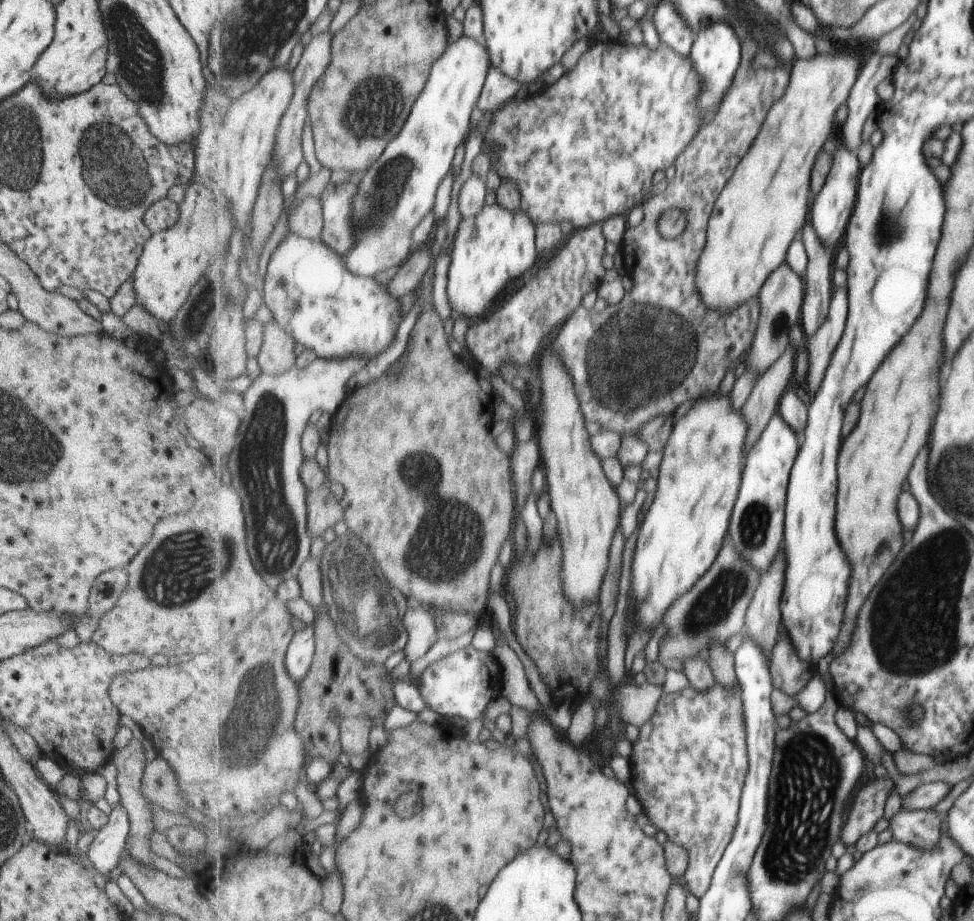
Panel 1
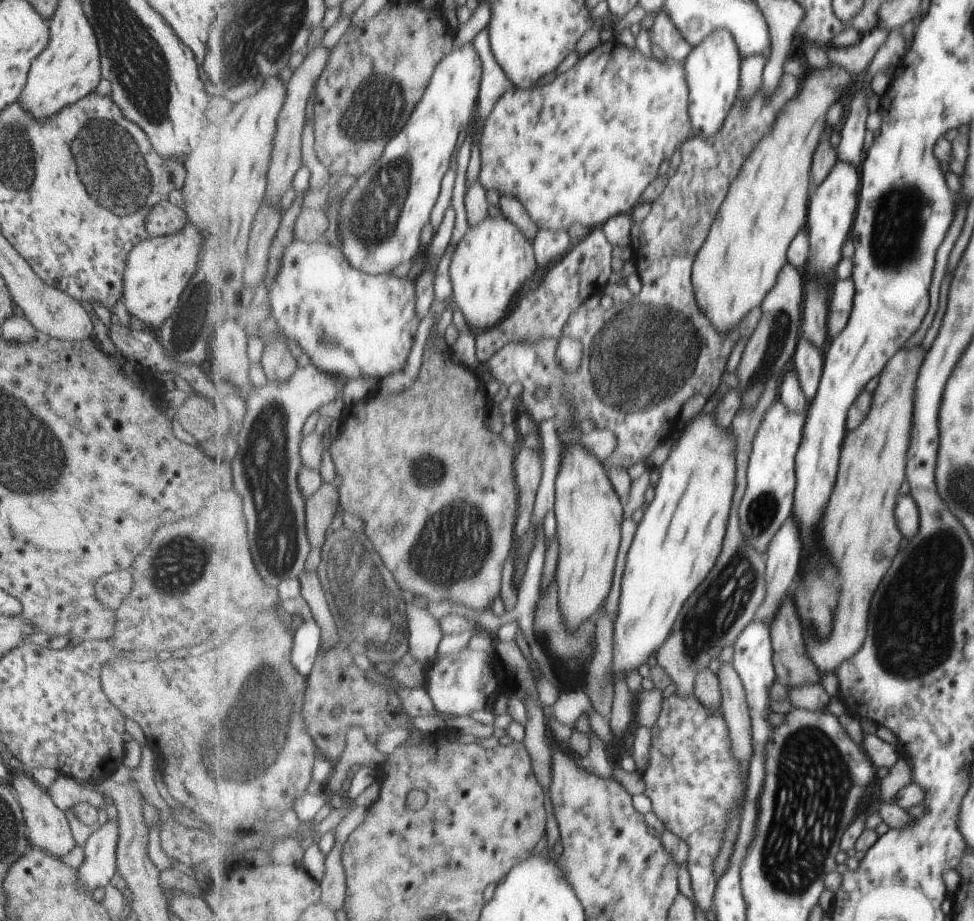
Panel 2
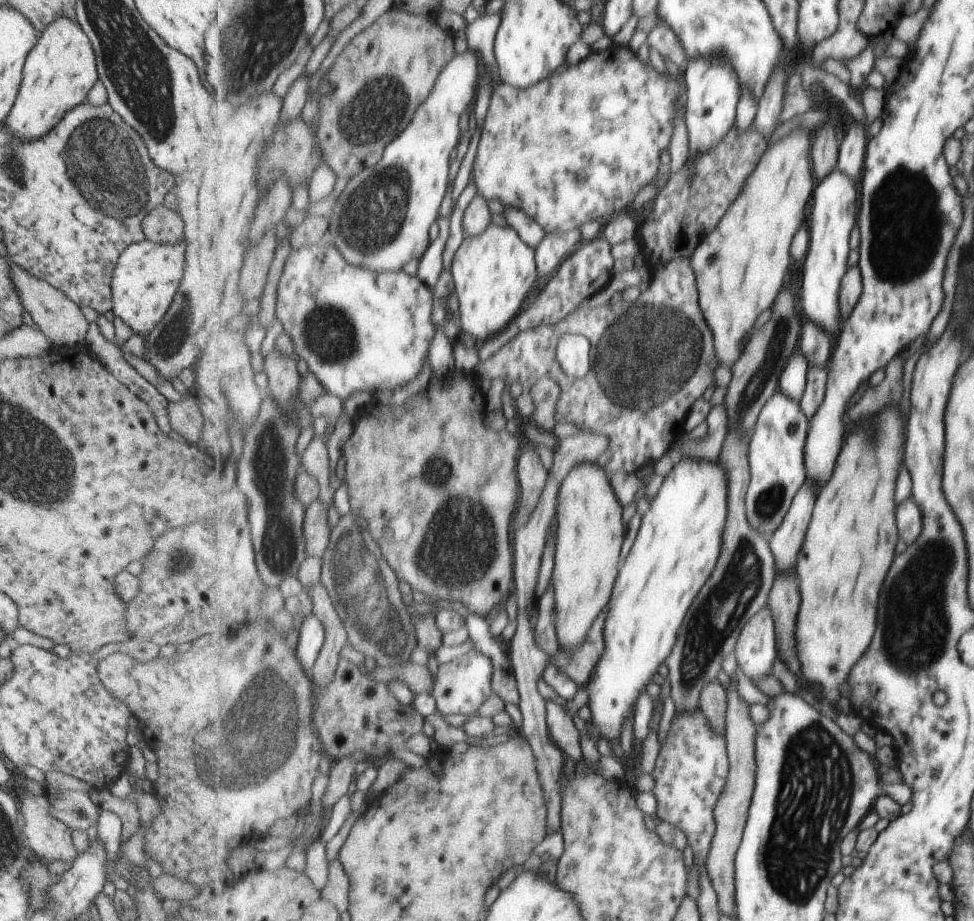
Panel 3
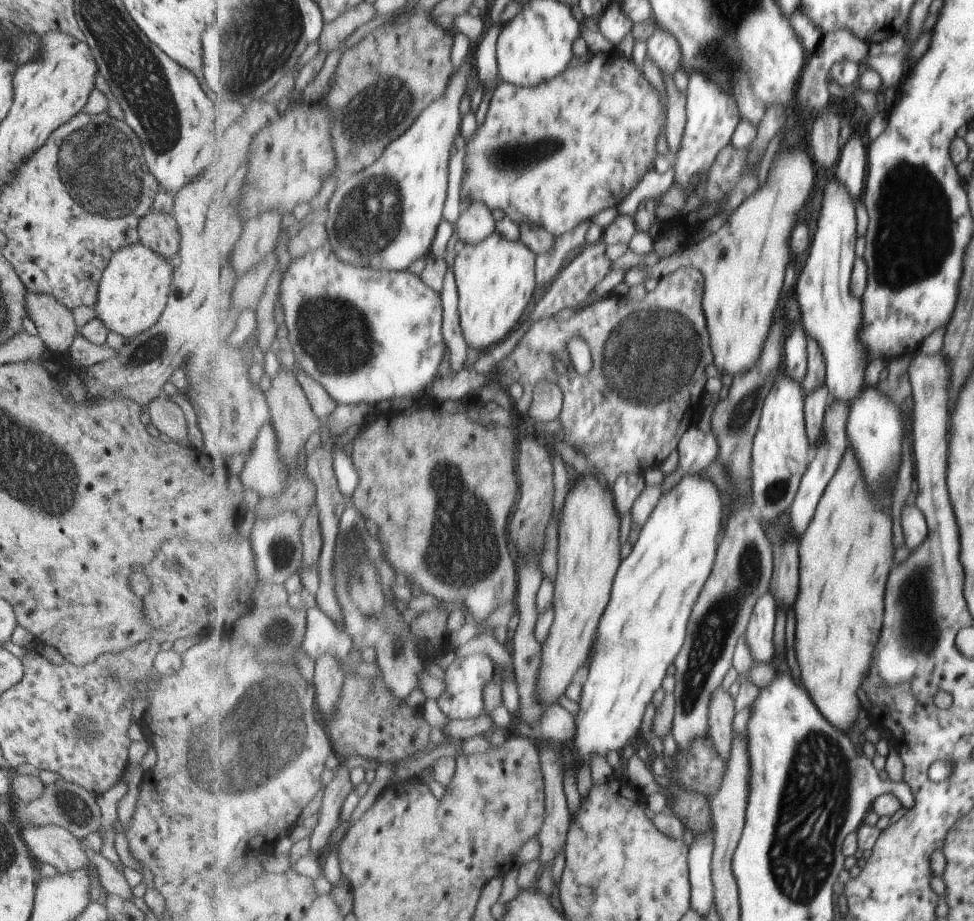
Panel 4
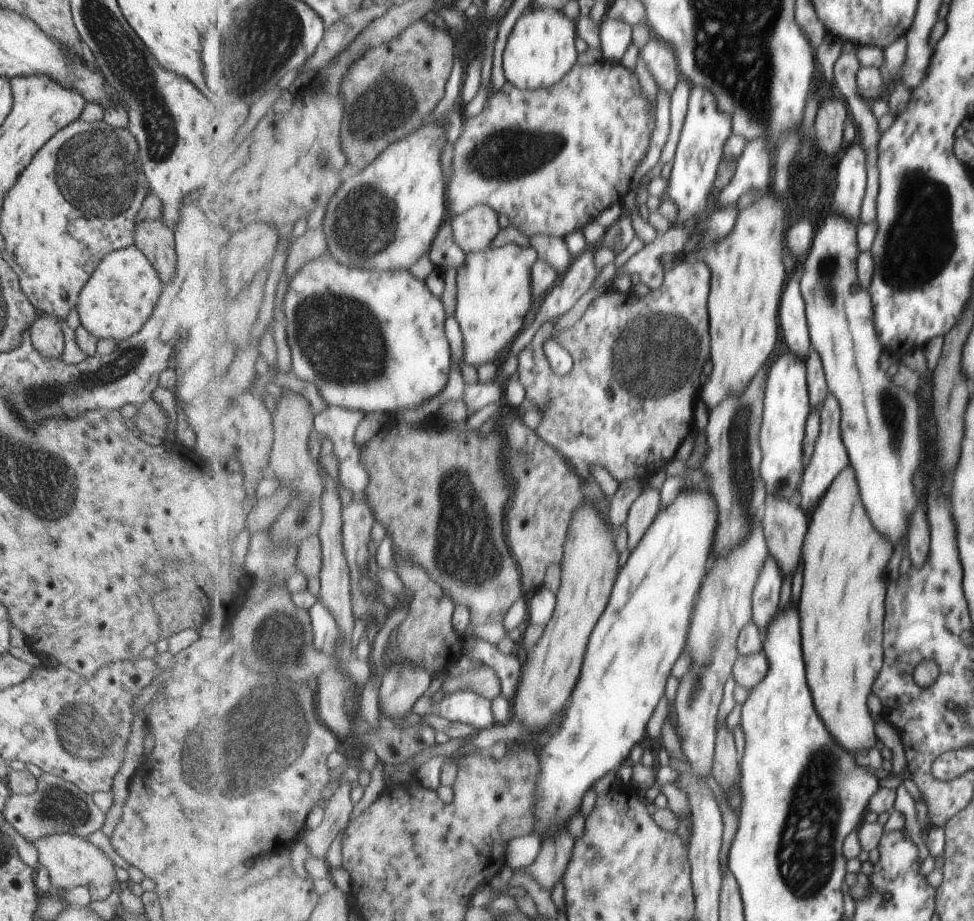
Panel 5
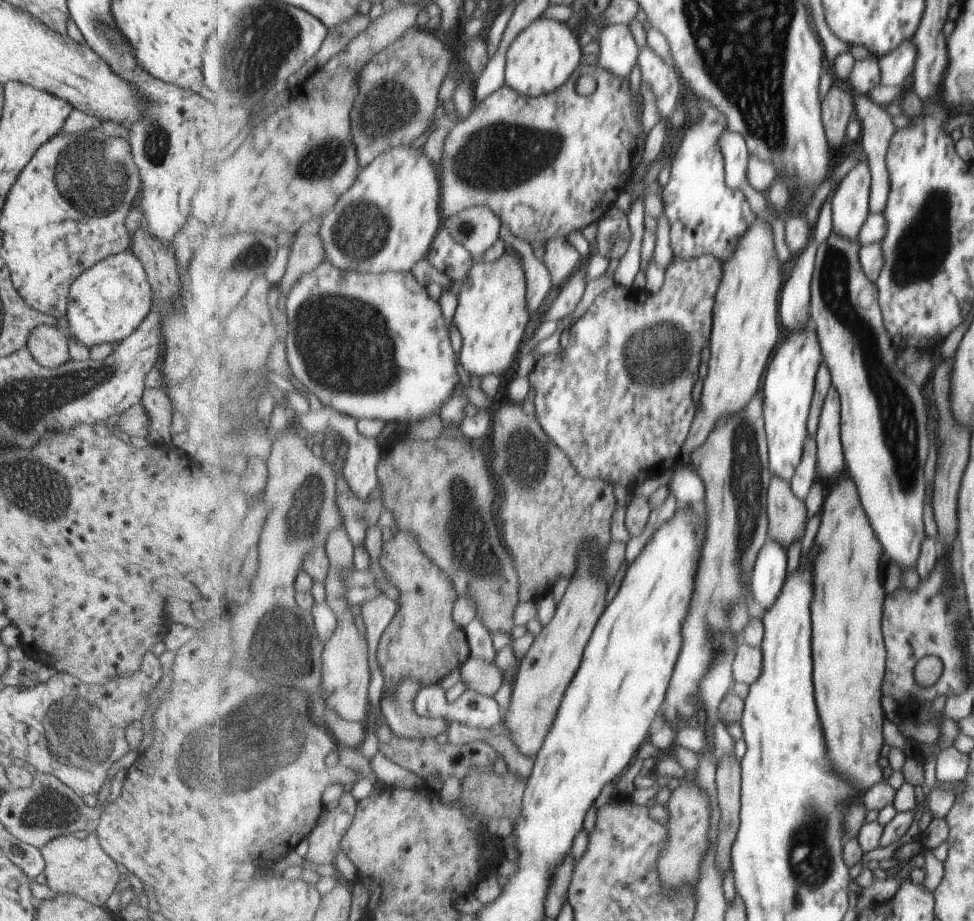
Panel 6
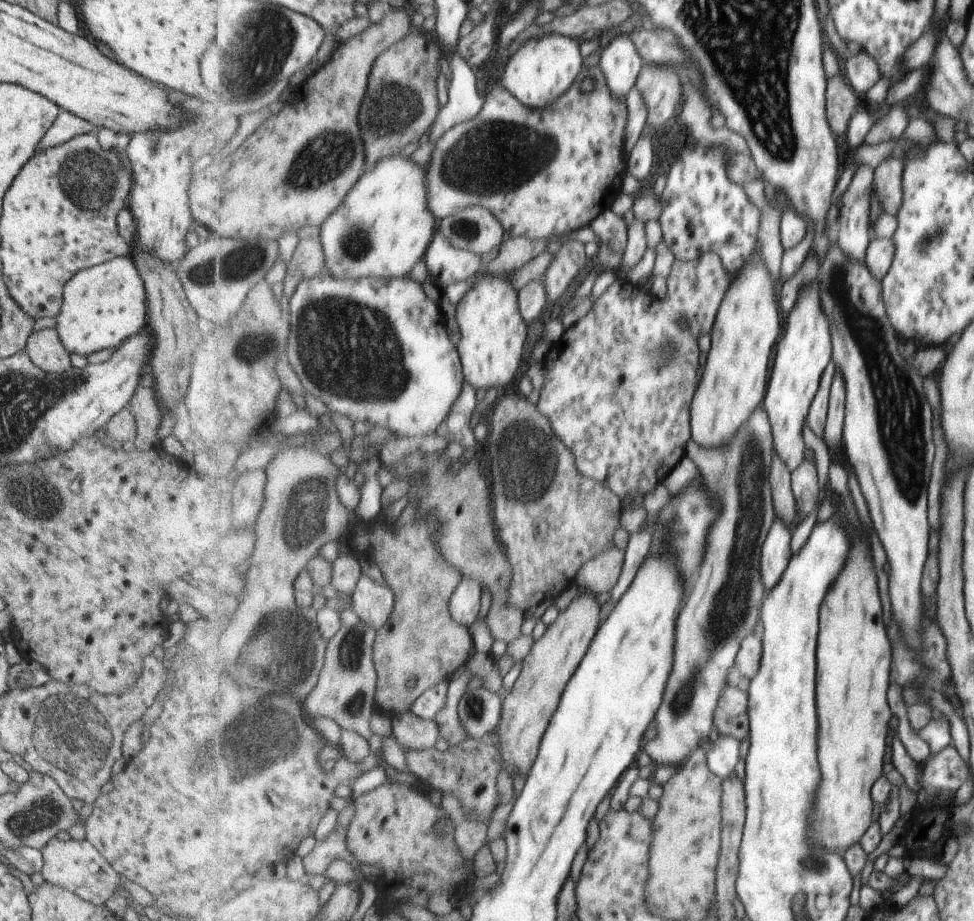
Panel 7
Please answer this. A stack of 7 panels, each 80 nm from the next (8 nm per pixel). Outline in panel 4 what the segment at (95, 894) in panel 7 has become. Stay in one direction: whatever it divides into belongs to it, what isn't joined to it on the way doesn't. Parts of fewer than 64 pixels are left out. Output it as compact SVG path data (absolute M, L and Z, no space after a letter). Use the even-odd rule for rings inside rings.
M57 825L25 827L22 830L24 844L39 862L57 868L58 873L89 867L92 879L99 882L95 866L79 848L79 840L68 830Z

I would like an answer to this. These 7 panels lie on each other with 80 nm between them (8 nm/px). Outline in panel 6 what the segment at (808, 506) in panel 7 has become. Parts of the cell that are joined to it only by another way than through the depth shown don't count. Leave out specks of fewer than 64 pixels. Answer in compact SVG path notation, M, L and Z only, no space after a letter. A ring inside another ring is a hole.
M809 434L805 441L801 464L796 470L796 476L790 482L795 496L798 496L802 501L809 496L813 482L816 480L817 455L816 435Z

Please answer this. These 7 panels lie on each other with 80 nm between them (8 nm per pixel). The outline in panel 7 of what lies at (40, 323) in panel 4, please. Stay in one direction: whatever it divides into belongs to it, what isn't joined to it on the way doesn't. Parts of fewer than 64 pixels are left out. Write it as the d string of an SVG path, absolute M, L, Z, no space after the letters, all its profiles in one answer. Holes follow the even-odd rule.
M53 328L31 332L26 338L23 351L33 365L47 374L64 373L71 366L69 354Z

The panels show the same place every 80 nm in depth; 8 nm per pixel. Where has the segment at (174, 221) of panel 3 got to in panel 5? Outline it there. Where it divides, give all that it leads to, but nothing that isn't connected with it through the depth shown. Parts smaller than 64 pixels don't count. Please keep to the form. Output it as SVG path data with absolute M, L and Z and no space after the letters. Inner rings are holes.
M143 219L133 231L133 244L149 259L162 284L169 282L175 270L171 230L161 219Z

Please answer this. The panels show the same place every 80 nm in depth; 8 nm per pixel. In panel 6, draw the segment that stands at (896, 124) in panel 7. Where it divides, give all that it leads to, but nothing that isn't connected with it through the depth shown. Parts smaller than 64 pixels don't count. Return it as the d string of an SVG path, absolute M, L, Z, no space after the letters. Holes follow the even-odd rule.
M853 90L857 112L862 121L861 144L872 172L872 187L870 194L870 213L882 214L886 201L889 183L884 156L888 147L889 136L893 134L894 124L885 113L882 106L872 101L868 96L857 94Z

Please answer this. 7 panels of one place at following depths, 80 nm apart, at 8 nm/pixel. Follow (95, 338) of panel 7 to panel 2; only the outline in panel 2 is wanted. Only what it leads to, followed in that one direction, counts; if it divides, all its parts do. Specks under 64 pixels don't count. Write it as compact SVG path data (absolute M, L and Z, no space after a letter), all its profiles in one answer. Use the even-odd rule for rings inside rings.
M185 220L185 226L175 234L147 236L138 242L126 256L122 278L121 299L128 315L141 320L155 332L176 308L183 288L197 268L199 252L201 234L189 220Z

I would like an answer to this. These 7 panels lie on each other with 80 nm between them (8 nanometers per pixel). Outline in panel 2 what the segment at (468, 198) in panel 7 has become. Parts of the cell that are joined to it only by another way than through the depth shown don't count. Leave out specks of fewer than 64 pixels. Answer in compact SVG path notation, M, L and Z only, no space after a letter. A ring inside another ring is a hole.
M611 40L597 45L578 60L575 68L561 73L559 76L546 79L530 89L520 89L519 87L511 89L501 97L484 124L479 142L481 152L479 181L481 184L486 190L495 188L500 195L511 195L518 198L539 228L567 230L573 224L581 224L592 230L594 227L602 227L610 218L617 215L630 214L633 208L641 204L641 196L649 188L649 183L657 178L659 164L663 160L669 162L675 156L675 152L693 136L692 118L690 117L690 88L685 62L665 55L666 59L661 62L651 55L645 56L635 48L627 48L627 46Z

